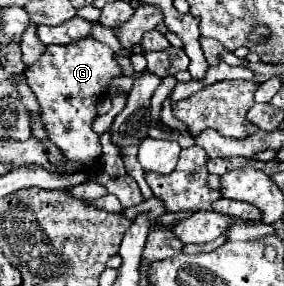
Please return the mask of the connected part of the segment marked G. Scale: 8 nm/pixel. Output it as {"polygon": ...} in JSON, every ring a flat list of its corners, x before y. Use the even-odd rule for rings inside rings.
{"polygon":[[95,38,65,46,47,46,45,54,27,70,27,80,39,100,49,140,59,146,69,160,85,164,99,160,102,146,99,136,91,130,91,122,95,118,95,104,107,94,111,80,117,76,121,76,121,66,117,66,115,54]]}

